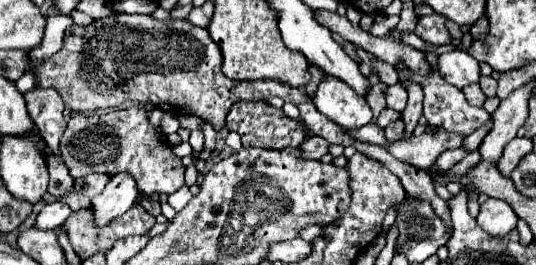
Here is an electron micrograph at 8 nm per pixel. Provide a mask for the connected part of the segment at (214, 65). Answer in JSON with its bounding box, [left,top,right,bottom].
[37,16,453,228]

